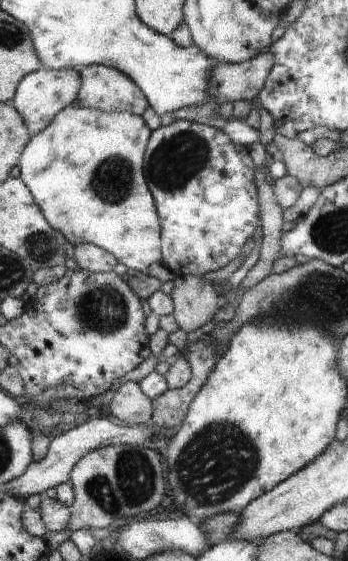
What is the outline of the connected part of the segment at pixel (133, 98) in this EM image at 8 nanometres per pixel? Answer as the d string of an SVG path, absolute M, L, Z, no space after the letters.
M92 65L76 67L75 71L83 77L78 105L139 116L151 106L136 81L117 68Z

